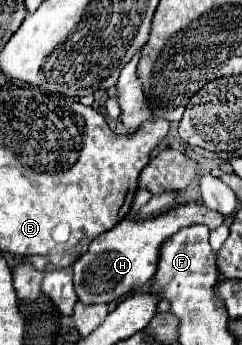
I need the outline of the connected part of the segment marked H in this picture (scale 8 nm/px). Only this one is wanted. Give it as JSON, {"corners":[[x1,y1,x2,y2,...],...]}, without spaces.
{"corners":[[192,200,176,207,174,211,162,213,152,219,126,217,114,229,106,231,106,235,94,239,90,249,72,265,74,289,78,299,82,303,110,303,144,287,158,269,158,255,164,241,170,239,176,231,196,223,214,229,224,223,224,215,208,209,202,201]]}

